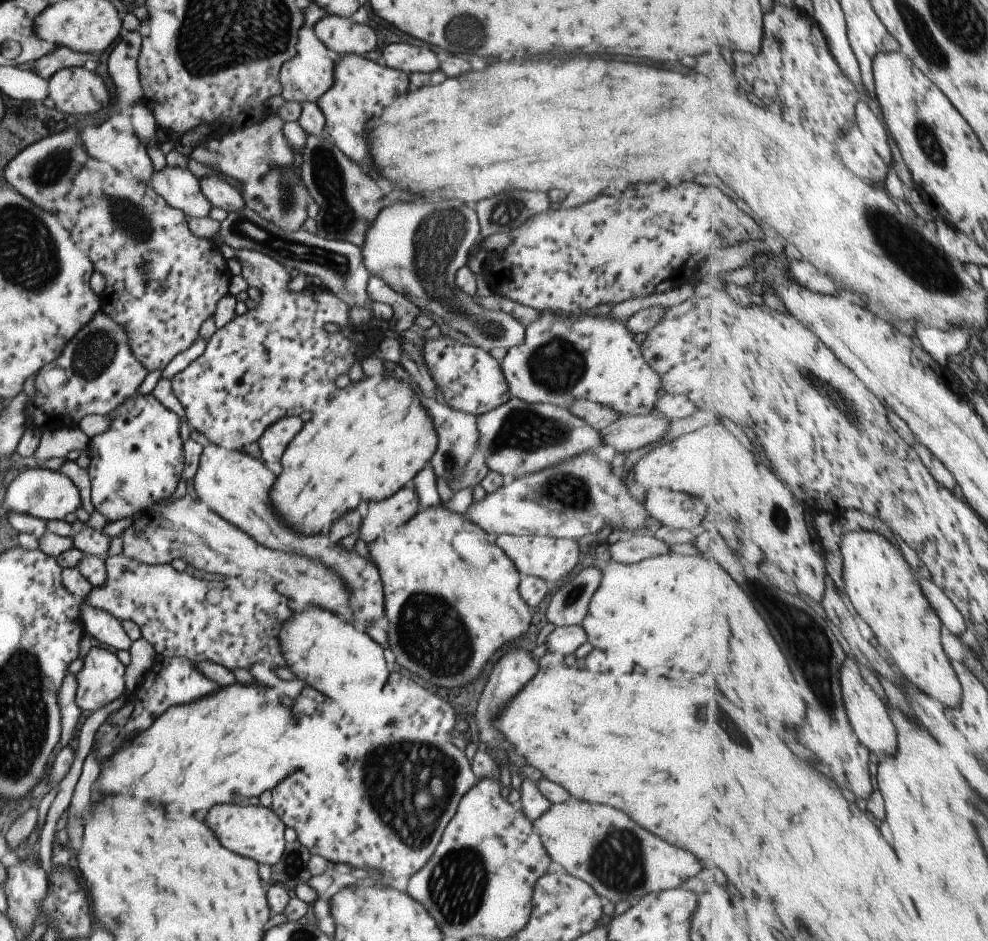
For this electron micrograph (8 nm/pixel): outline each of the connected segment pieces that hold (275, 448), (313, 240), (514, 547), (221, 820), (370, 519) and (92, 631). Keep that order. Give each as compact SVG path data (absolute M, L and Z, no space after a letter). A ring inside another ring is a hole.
M288 416L281 418L278 422L269 426L264 434L259 438L260 456L264 464L274 472L280 474L280 460L286 450L286 446L292 442L292 439L304 428L304 422L300 416Z
M251 208L232 210L221 222L220 230L212 238L216 244L226 244L234 250L256 250L289 269L304 274L318 276L324 288L332 291L338 298L348 304L348 308L365 308L369 301L367 294L369 270L362 262L362 250L348 241L325 239L306 231L284 232L282 227L258 216Z
M501 534L495 543L504 550L504 554L510 558L520 575L532 575L542 578L549 584L554 584L568 576L580 561L580 547L578 542L562 537L540 535L509 535Z
M260 804L212 806L212 810L206 814L204 824L216 834L216 838L220 840L220 844L224 844L224 848L232 850L234 854L255 860L258 864L270 864L270 866L276 864L285 849L285 824L271 808Z
M415 488L398 490L394 496L386 498L386 502L372 502L370 512L362 522L360 538L368 544L382 532L386 526L396 526L400 522L412 520L418 512L418 493Z
M83 600L80 601L79 611L86 633L94 636L106 646L112 646L117 650L130 650L133 641L122 628L120 620L116 620L113 614L90 608Z

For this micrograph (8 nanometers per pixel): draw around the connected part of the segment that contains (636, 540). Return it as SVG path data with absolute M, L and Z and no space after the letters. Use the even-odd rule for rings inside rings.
M641 533L625 535L615 544L610 545L611 558L618 564L640 562L644 558L650 558L656 554L666 554L666 552L668 552L668 546L664 542Z

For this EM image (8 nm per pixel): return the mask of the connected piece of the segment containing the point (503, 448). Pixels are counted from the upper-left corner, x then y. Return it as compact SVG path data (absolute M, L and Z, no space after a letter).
M519 398L497 406L478 417L478 448L473 459L483 459L490 471L501 474L505 481L536 474L578 454L592 454L604 445L599 429L576 418L568 410L550 403L527 403Z

